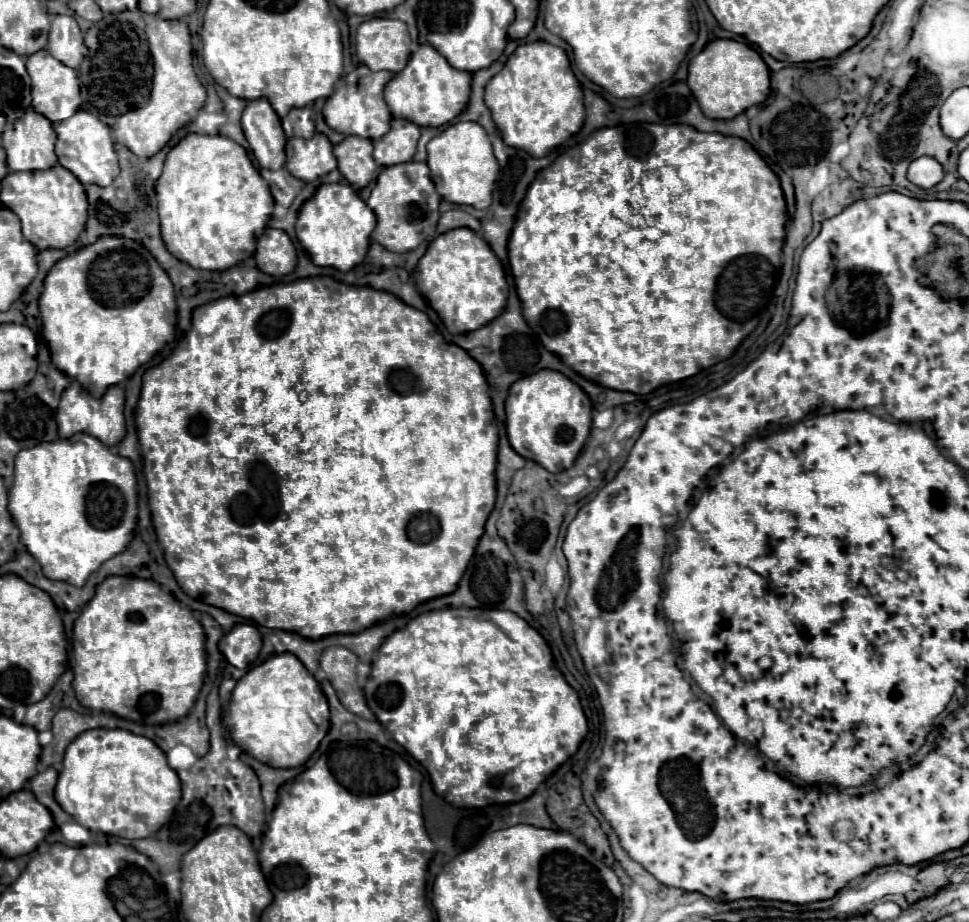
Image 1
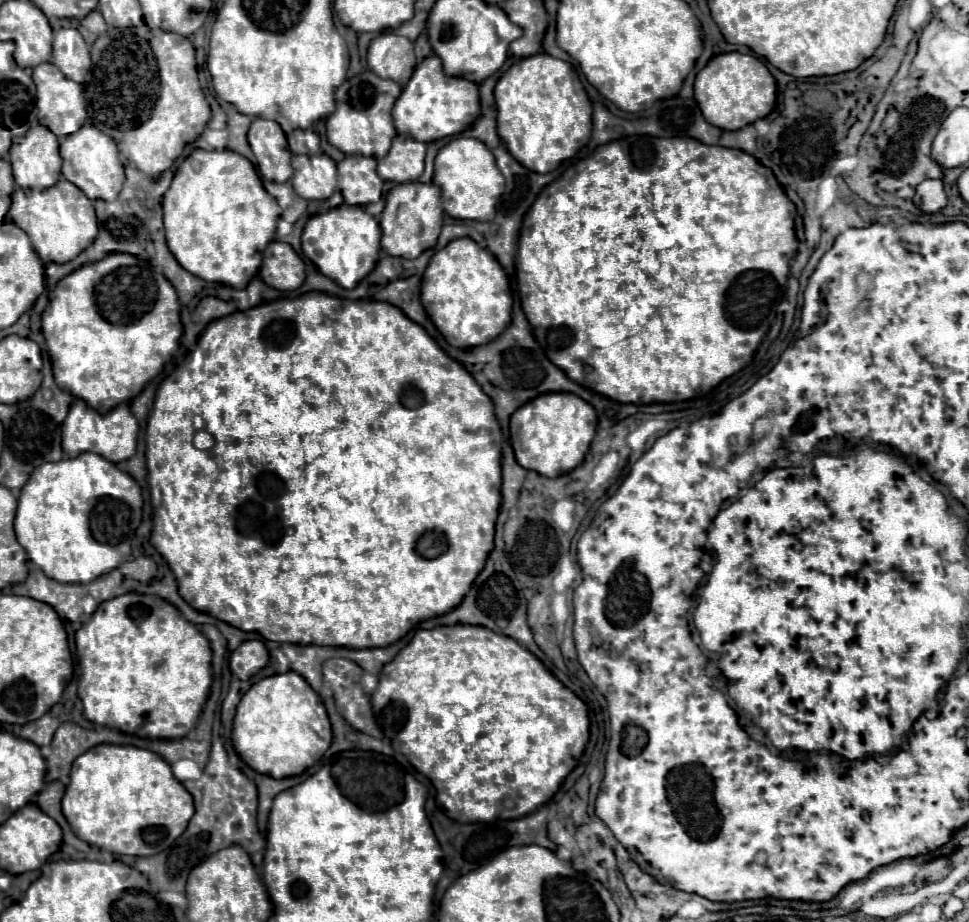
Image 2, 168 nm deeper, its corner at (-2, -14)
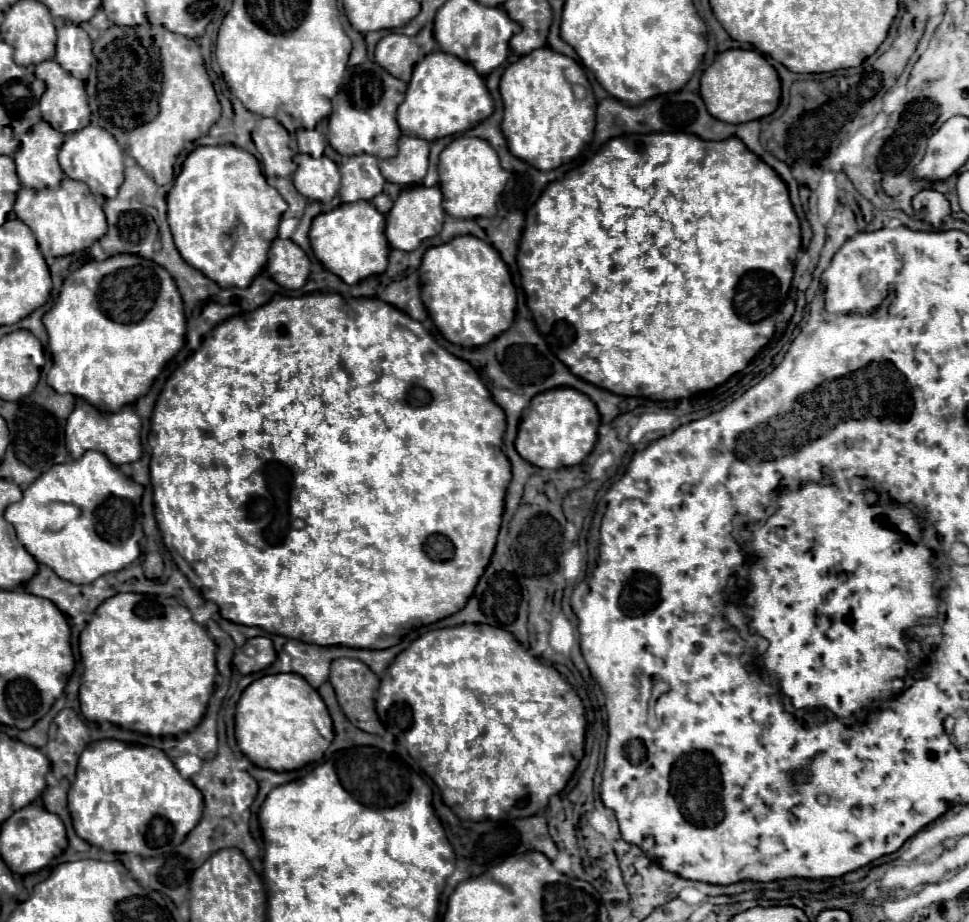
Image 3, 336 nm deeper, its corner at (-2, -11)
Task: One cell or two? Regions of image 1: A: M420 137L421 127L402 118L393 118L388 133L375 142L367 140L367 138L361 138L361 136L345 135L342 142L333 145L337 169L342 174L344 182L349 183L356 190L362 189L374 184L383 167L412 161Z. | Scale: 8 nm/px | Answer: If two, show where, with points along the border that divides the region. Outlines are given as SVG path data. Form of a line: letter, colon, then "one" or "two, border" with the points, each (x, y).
A: two, border (374, 142), (372, 156), (381, 168)

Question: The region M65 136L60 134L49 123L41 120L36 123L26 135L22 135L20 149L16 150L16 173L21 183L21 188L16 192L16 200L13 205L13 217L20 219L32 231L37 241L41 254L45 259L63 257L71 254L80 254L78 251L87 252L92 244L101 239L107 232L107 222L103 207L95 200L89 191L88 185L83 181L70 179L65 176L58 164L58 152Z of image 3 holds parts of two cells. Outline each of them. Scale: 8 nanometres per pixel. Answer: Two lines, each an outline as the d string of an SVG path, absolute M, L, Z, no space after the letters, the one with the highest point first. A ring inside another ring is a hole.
M43 120L36 123L26 135L22 135L20 149L17 149L16 155L14 155L16 173L18 173L21 187L40 190L45 187L56 188L60 185L65 174L58 164L57 155L64 139L63 134L60 134Z
M64 176L60 185L56 188L45 187L44 189L30 189L21 187L16 192L16 200L13 205L13 217L20 219L32 231L37 241L41 254L45 259L63 257L71 254L80 254L78 251L87 252L92 244L101 239L107 232L107 222L103 207L95 200L89 191L88 185L83 181L70 179Z

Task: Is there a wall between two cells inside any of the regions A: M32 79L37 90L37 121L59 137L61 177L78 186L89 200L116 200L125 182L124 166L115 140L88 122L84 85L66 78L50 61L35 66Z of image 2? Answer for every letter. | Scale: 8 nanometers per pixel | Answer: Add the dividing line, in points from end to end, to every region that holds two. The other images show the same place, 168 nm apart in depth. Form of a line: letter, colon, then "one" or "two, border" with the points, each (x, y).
A: two, border (87, 122), (74, 133), (59, 137)

